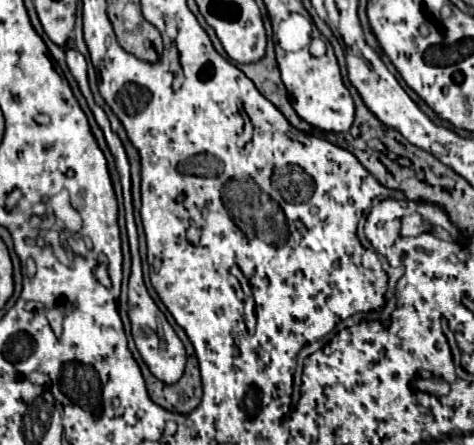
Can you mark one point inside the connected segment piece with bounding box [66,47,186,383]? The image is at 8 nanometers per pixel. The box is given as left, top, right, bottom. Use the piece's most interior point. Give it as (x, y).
(165, 355)

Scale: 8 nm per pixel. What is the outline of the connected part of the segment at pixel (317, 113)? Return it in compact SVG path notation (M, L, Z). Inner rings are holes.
M328 46L324 57L310 57L308 47L294 53L276 47L276 59L278 59L282 81L288 89L292 107L306 123L322 131L336 131L336 133L350 129L354 121L354 101L342 81L340 67L331 46Z

